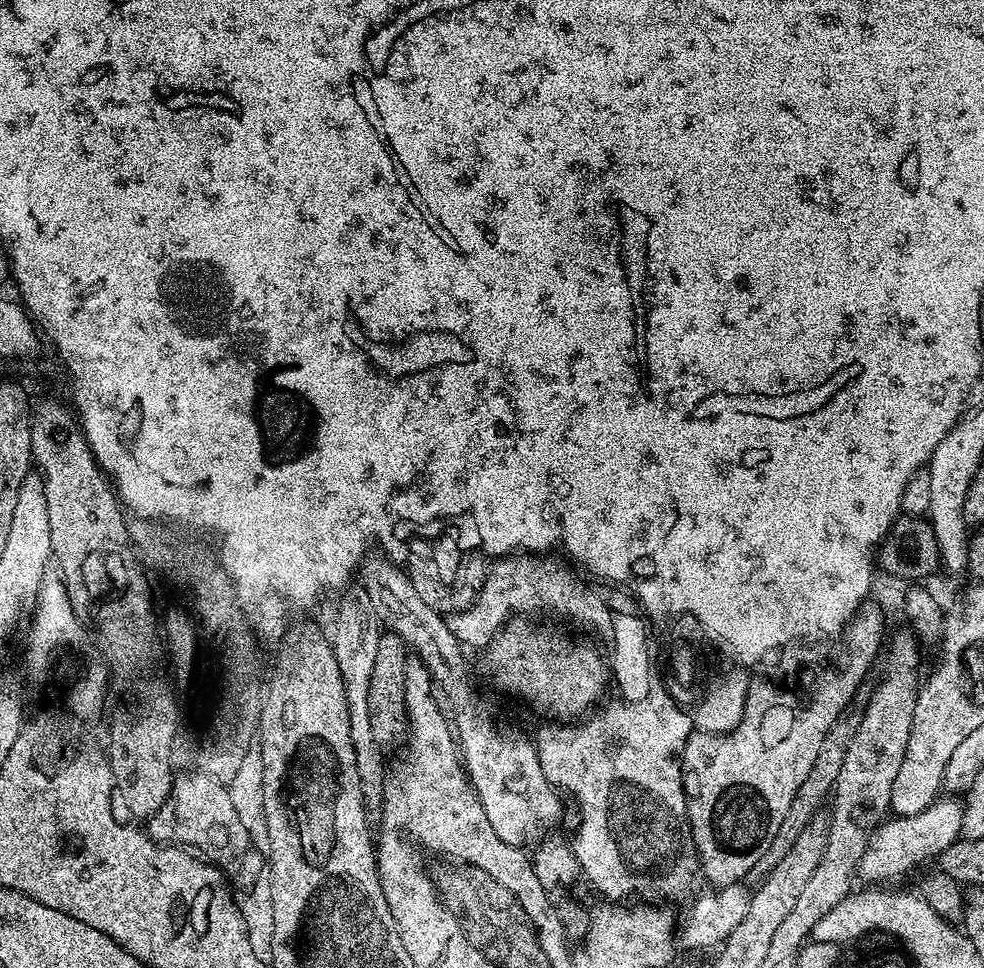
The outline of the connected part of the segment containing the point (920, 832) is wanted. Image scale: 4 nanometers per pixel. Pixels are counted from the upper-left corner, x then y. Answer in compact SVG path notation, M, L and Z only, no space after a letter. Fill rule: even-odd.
M956 798L937 799L935 803L926 810L914 814L911 818L892 818L873 828L867 841L867 847L858 863L858 876L864 880L892 880L895 876L900 876L903 872L911 870L915 864L922 860L935 861L951 844L955 844L961 839L960 827L962 826L962 814L964 813L963 803Z

